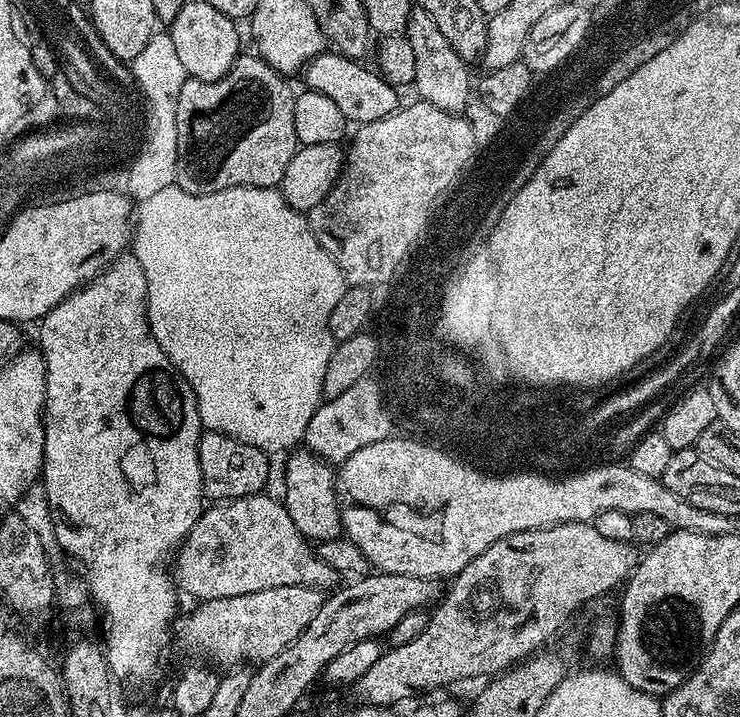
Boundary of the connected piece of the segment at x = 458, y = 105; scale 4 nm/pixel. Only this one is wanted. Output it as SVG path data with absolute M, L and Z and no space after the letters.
M413 7L406 35L410 46L414 46L414 58L416 59L416 83L415 91L418 90L419 99L430 102L442 110L453 114L460 114L468 108L468 70L469 65L461 60L447 42L445 35L438 30L437 23L426 10Z

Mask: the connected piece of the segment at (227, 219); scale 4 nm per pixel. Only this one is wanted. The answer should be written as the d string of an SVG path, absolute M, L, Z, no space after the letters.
M173 186L139 201L134 216L134 254L138 262L142 262L142 270L146 274L148 327L158 346L162 346L166 358L170 358L194 390L201 425L209 432L224 432L238 442L246 442L269 454L295 449L303 441L306 426L310 426L310 418L314 418L322 403L322 378L326 378L326 365L334 347L328 323L346 287L343 270L336 265L334 258L330 258L330 254L326 254L326 250L322 250L305 213L295 212L276 188L231 188L195 196Z

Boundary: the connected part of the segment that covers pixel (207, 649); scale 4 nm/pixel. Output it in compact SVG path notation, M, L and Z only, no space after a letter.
M299 584L298 586L274 586L274 590L258 590L254 594L238 594L234 598L206 600L197 603L196 609L189 616L181 615L175 621L174 636L175 639L176 636L180 639L182 647L189 648L196 655L193 657L207 658L213 665L236 666L252 659L251 663L259 666L265 660L274 658L274 654L286 650L286 646L290 646L290 642L294 642L294 638L298 638L298 634L302 634L302 630L310 626L314 614L318 614L324 599L326 596L321 589L307 588Z

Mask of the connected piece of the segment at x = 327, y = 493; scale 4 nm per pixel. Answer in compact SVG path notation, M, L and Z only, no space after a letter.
M307 450L293 451L288 458L284 464L282 503L294 521L294 526L298 526L304 539L309 542L341 539L340 496L336 492L337 473L333 465Z

